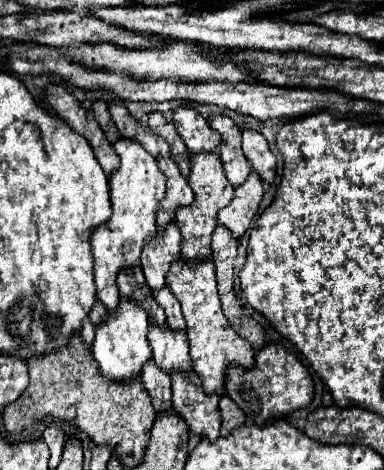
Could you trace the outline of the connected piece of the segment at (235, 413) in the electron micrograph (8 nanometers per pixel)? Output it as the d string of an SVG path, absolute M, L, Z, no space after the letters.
M223 396L223 398L219 400L219 412L221 412L221 418L223 418L221 436L229 436L235 428L239 428L239 426L245 424L245 414L243 414L243 410L241 410L229 396Z

